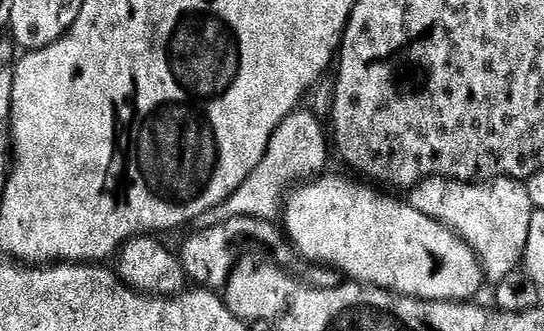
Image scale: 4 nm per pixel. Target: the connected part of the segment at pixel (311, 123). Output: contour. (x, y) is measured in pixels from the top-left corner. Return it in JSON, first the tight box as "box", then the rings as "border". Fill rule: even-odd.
{"box":[192,108,331,230],"border":[[[299,108],[280,120],[280,128],[276,128],[276,132],[272,132],[272,140],[268,140],[264,160],[260,160],[260,164],[248,172],[248,180],[244,180],[244,184],[240,184],[240,188],[236,188],[228,200],[198,217],[192,224],[194,230],[207,230],[233,218],[277,219],[284,209],[286,195],[295,186],[319,177],[327,169],[326,161],[331,154],[328,149],[328,130],[323,119],[321,122],[317,118],[319,115],[313,109],[310,110]]]}

